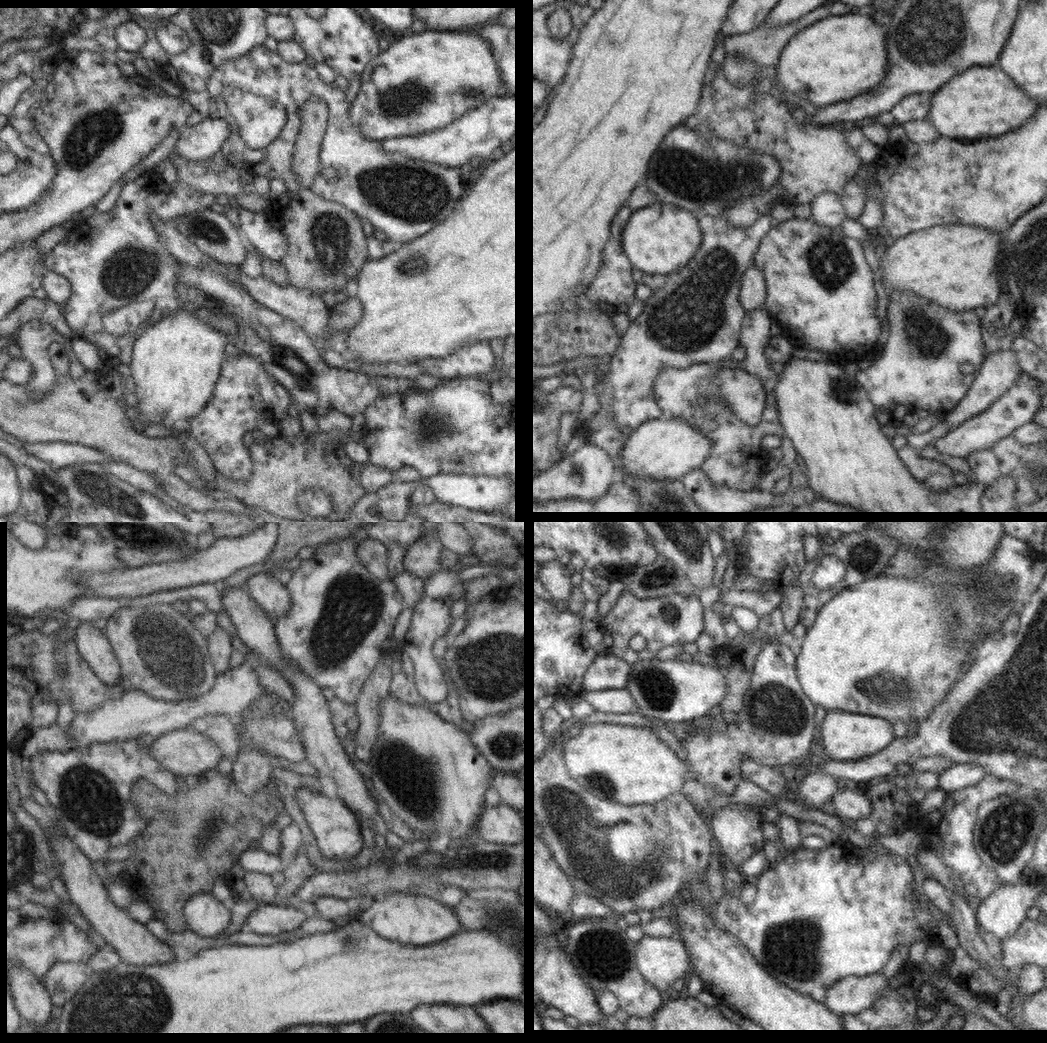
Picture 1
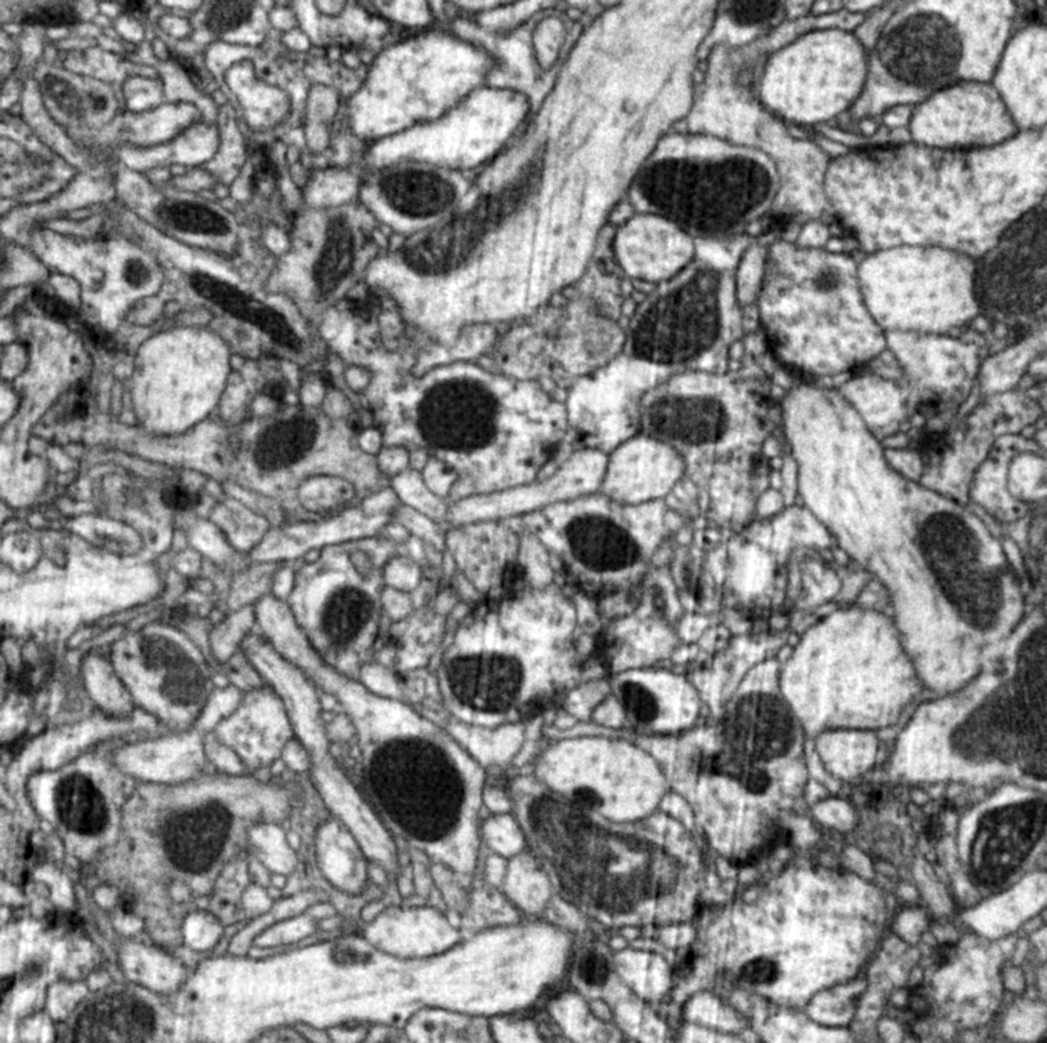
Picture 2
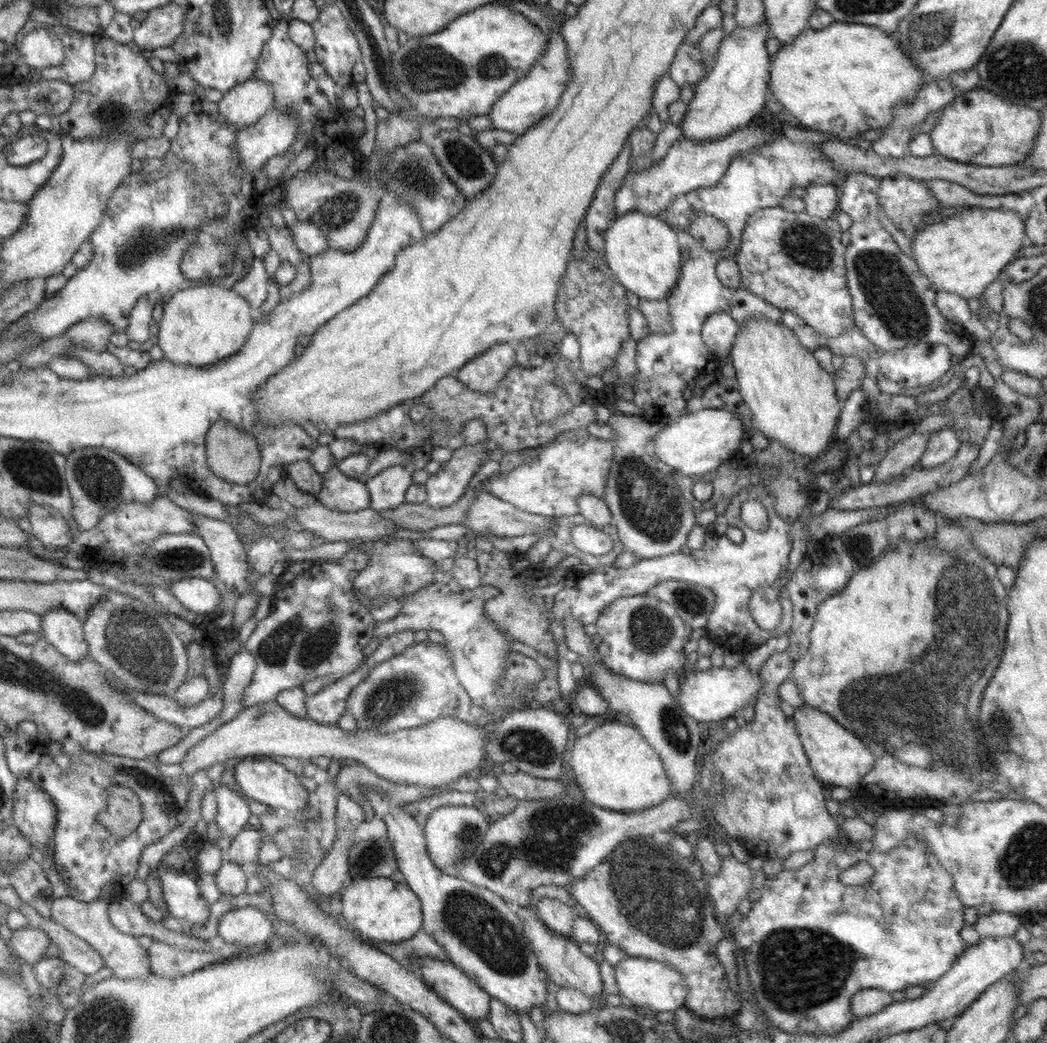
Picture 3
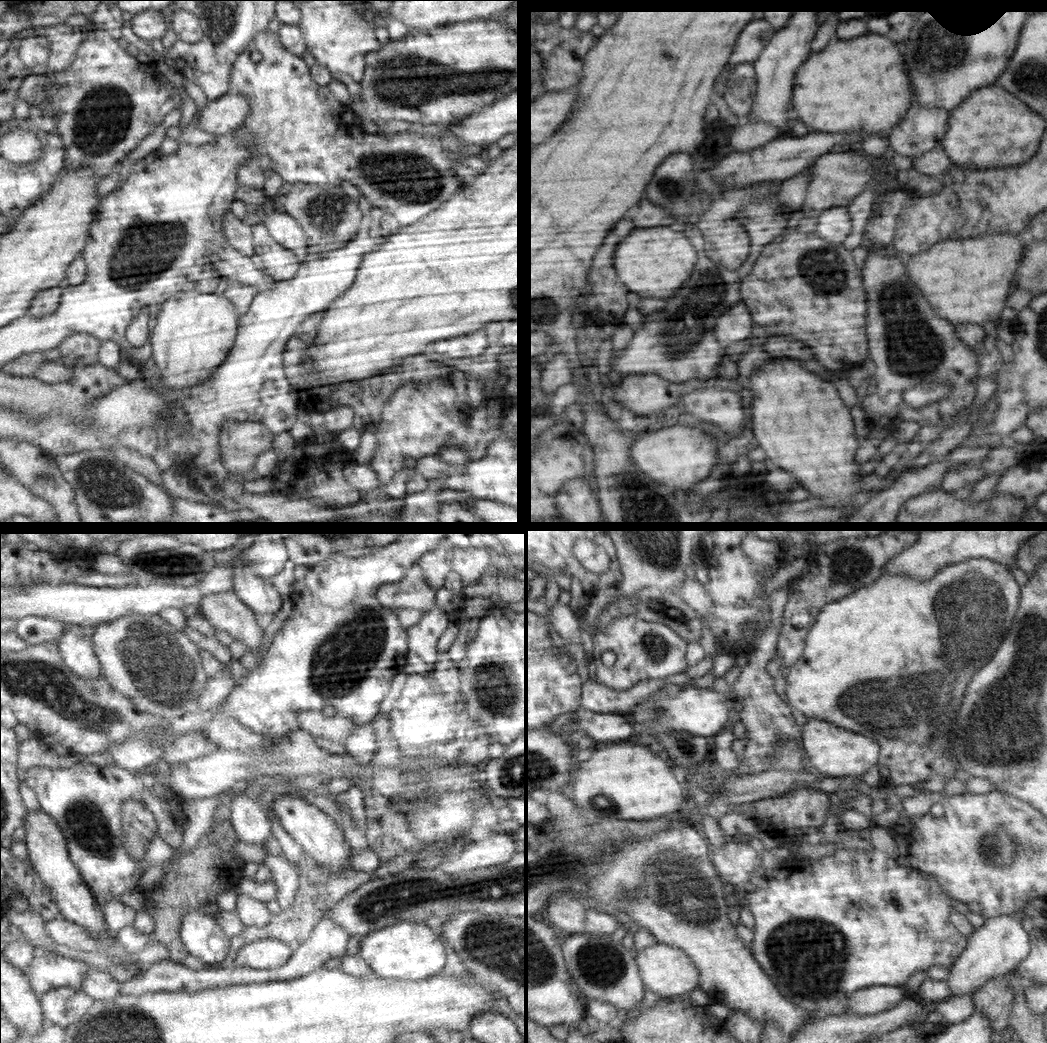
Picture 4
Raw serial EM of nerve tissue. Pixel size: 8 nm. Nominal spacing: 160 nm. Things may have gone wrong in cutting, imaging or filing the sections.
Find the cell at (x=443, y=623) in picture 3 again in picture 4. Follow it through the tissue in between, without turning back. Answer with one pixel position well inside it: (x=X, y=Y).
(x=512, y=682)

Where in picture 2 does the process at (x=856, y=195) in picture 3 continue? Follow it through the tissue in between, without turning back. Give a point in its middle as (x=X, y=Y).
(x=940, y=371)

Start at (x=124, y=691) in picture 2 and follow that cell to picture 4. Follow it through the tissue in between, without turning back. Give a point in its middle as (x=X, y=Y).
(x=77, y=650)

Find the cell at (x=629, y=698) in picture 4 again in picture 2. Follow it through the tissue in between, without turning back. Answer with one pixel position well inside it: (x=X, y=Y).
(x=579, y=701)

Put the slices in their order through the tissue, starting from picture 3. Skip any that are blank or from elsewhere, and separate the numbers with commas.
3, 4, 1, 2

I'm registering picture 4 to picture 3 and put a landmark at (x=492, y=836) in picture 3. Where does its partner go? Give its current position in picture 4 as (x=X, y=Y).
(x=511, y=860)

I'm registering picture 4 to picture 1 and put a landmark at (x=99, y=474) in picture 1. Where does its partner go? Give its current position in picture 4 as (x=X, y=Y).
(x=113, y=472)

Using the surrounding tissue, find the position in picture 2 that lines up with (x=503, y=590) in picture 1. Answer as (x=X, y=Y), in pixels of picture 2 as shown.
(x=497, y=600)

